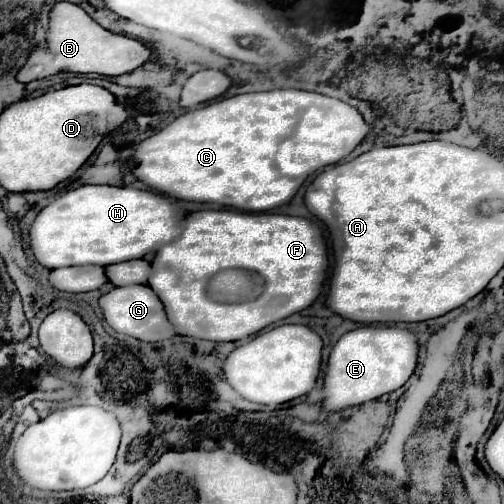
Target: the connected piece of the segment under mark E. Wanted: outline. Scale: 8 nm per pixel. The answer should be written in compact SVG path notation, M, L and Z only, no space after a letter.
M362 325L348 331L330 353L322 407L326 411L340 411L378 399L384 393L392 393L410 379L416 363L418 339L410 329L400 329L396 325Z

